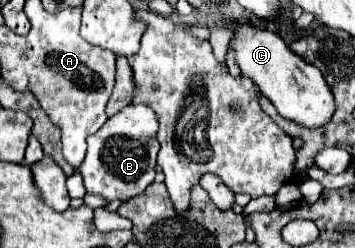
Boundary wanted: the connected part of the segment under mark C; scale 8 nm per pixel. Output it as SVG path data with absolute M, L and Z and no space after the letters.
M241 24L231 32L233 34L229 40L229 50L235 54L235 62L241 74L255 80L261 94L273 102L281 116L307 128L319 128L331 120L335 110L333 94L323 74L313 64L293 54L287 44L271 30L253 24Z

